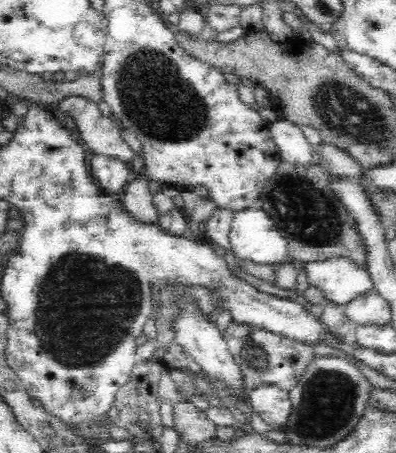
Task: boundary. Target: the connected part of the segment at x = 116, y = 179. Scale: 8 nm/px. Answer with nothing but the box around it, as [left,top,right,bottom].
[91,154,133,194]

